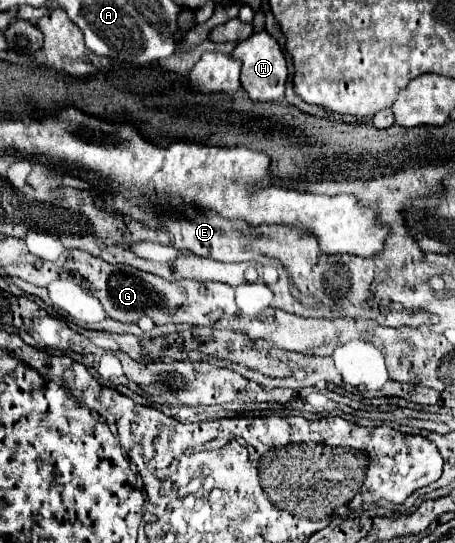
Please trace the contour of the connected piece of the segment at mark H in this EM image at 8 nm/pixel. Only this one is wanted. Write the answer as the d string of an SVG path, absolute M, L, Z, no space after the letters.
M256 32L250 38L236 44L232 50L232 56L242 62L242 88L250 94L252 100L282 100L284 98L284 86L288 78L286 70L286 58L278 46L278 42L268 32Z

